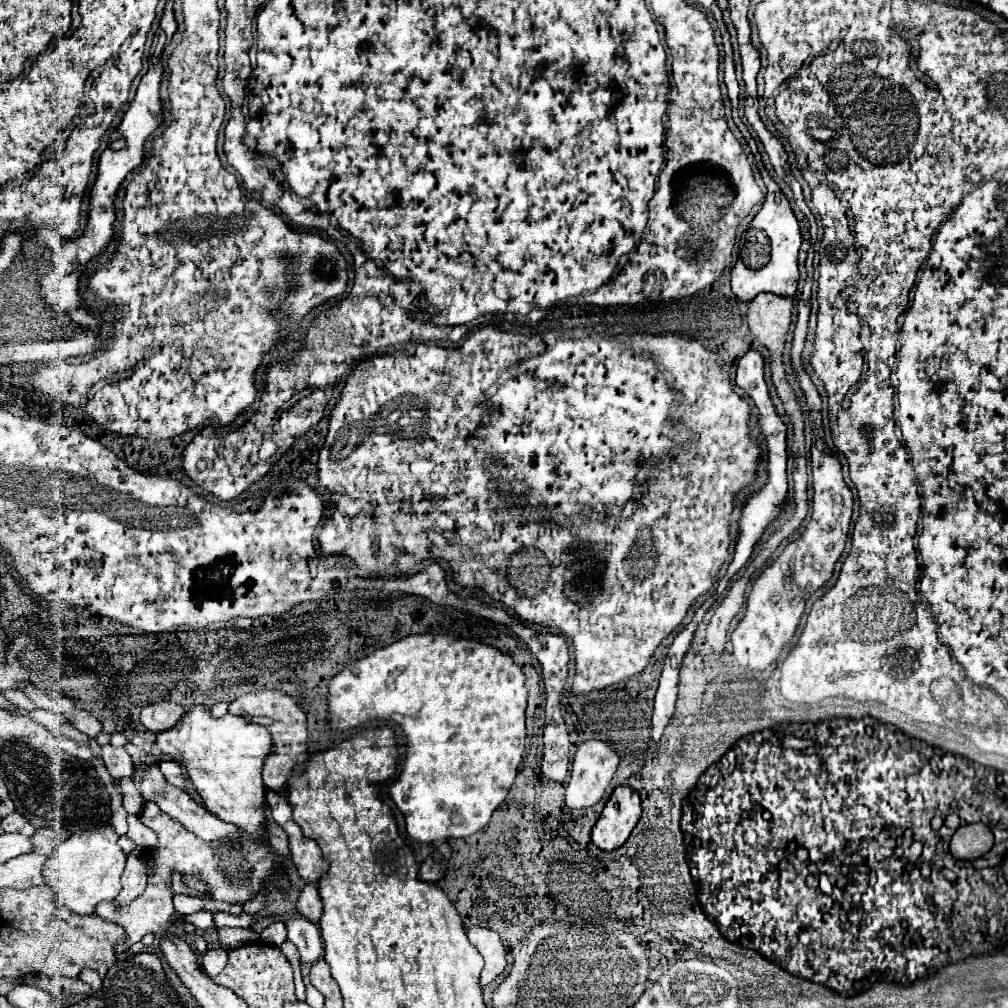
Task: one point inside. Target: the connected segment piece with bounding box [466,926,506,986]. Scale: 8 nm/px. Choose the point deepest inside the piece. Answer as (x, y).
(486, 941)

